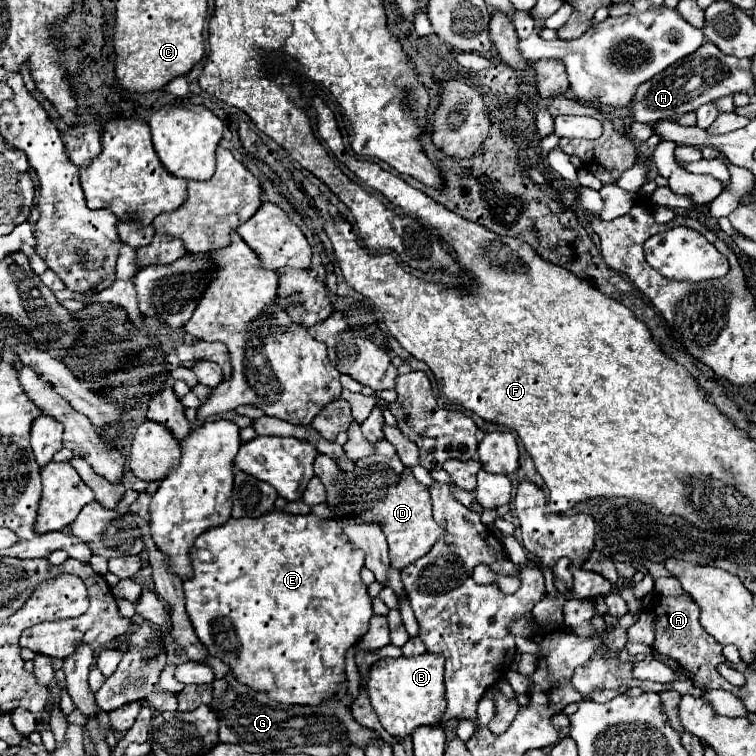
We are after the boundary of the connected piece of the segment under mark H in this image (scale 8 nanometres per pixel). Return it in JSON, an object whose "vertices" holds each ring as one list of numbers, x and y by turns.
{"vertices":[[705,41,697,53,673,63,665,71,661,71,657,77,649,79,647,83,639,85,637,95,633,99,633,117,641,123,657,123,665,119,677,119,683,113,697,111,701,105,711,103,725,95,735,93,749,93,753,97,753,75,751,75,751,61,749,59,737,59,731,55,721,53,717,45,711,41]]}

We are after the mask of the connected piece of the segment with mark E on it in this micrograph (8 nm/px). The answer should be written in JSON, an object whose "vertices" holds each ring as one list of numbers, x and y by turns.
{"vertices":[[273,511,273,513,263,515,263,517,257,517,257,519,251,519,251,517,229,519,225,525,205,531,205,533,195,541,195,547,193,547,193,551,191,551,191,561,193,561,193,577,183,583,183,589,185,589,187,613,189,613,189,619,191,619,191,623,193,623,193,629,195,629,195,633,197,633,197,637,199,637,199,641,207,647,209,655,221,659,221,661,229,667,229,673,231,673,237,681,241,681,241,685,247,685,247,687,253,689,253,691,263,691,267,697,273,697,273,701,281,701,281,703,285,703,285,705,319,705,321,701,331,699,333,695,337,695,341,683,347,679,347,677,345,677,345,655,347,655,347,649,353,647,353,645,367,633,367,629,369,629,369,619,373,617,373,609,371,609,371,597,369,597,369,593,367,593,367,585,361,581,361,575,359,575,359,571,361,571,361,567,363,567,363,553,361,553,361,549,355,549,355,547,353,547,353,543,349,541,349,537,345,537,343,529,341,529,333,519,319,519,319,517,313,515,313,513,309,513,309,515,287,515,287,513,283,513,283,511]]}

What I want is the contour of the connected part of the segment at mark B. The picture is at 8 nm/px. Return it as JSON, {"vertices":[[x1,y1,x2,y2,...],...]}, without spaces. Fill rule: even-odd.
{"vertices":[[423,653,417,657,379,659,371,673,367,693,371,707,379,715,385,731,397,739,409,737,421,725,439,725,445,713,445,683,443,683,445,657]]}

